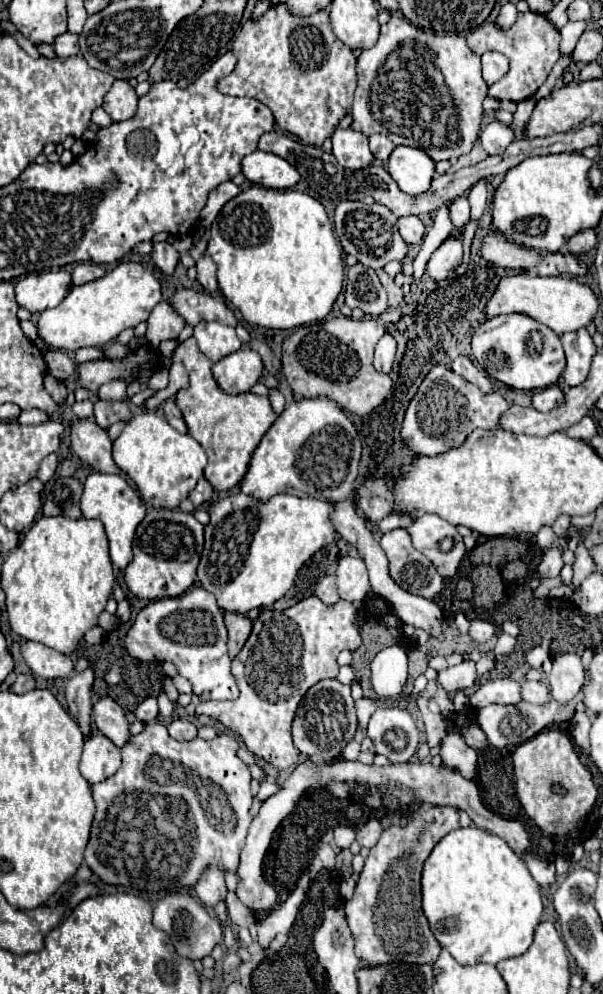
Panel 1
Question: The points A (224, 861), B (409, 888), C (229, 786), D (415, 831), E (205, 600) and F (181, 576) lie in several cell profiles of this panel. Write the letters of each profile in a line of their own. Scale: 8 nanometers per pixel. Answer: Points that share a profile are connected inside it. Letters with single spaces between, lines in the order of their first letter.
A C
B D
E
F

